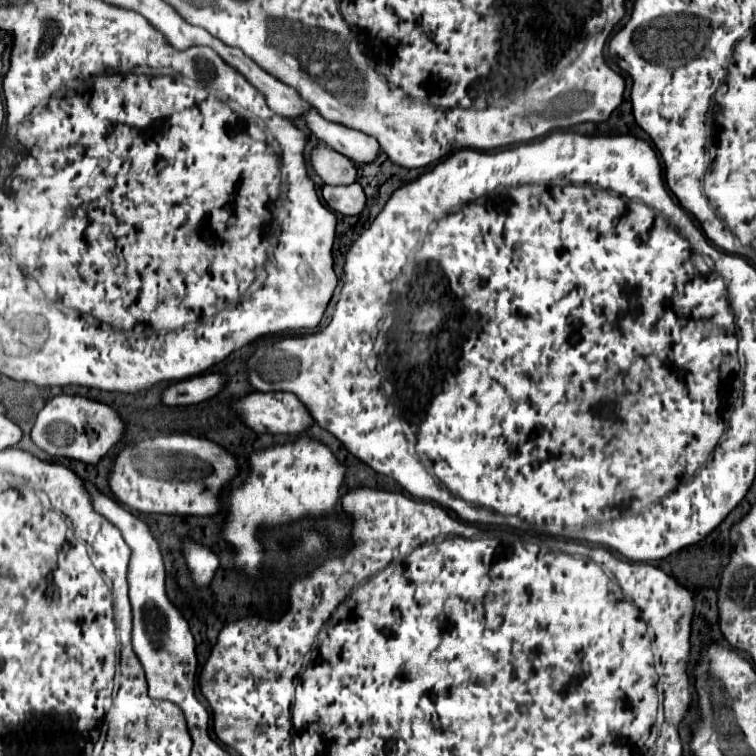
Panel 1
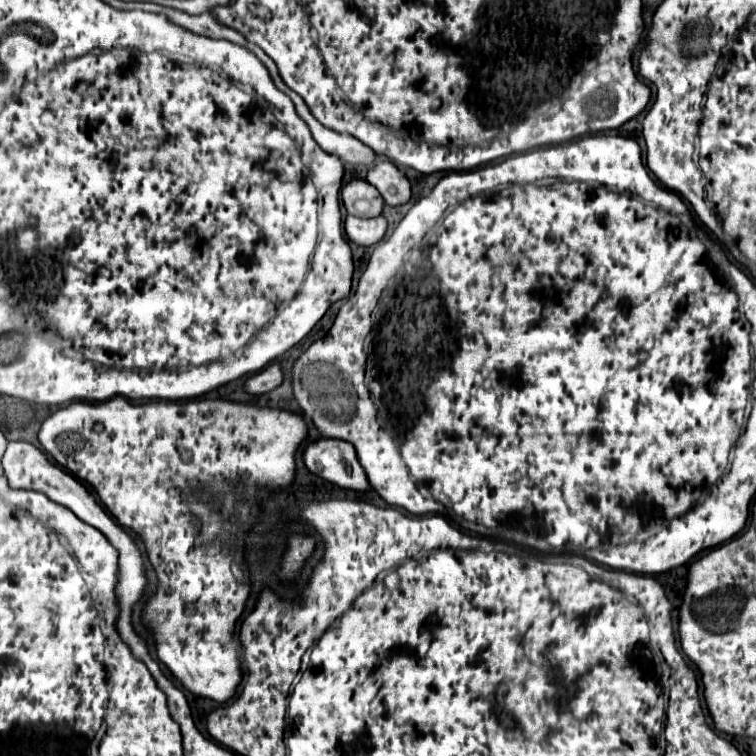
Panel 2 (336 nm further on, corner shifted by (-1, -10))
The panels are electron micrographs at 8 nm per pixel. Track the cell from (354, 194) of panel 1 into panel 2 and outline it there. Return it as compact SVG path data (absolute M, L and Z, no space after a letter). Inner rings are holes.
M349 215L345 219L345 231L347 231L347 237L353 243L357 243L361 247L371 247L371 245L379 243L385 237L387 221L385 221L385 217L361 219L361 217Z

